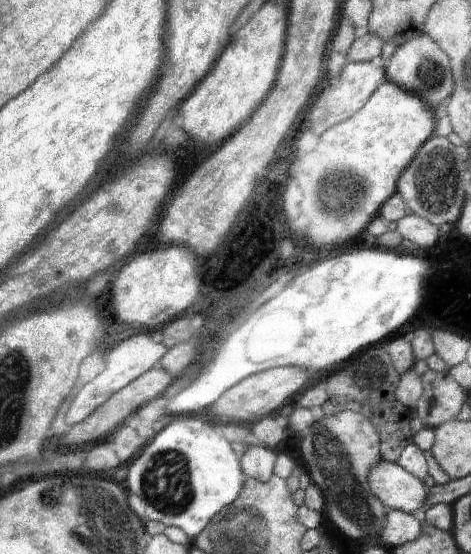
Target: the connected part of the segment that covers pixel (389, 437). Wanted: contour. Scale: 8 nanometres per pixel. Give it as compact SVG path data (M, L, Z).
M368 347L366 351L361 351L360 355L356 355L356 359L350 359L344 367L344 371L340 369L340 375L331 373L323 382L328 386L330 392L330 400L325 404L326 415L338 415L340 411L356 411L362 412L374 422L374 427L378 432L380 439L380 451L382 460L395 462L400 459L400 455L408 447L413 444L412 423L414 417L414 409L402 405L396 399L396 390L399 389L400 382L404 373L396 371L396 366L392 363L392 356L388 352L376 347Z

